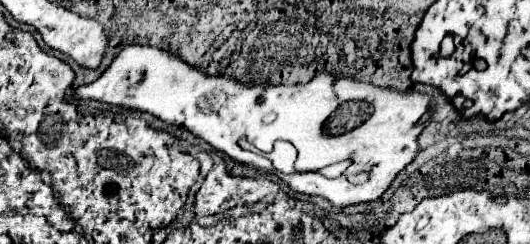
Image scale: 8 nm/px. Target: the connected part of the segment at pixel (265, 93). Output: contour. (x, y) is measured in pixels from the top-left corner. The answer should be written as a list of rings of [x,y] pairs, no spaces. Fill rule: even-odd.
[[[130,45],[130,47],[124,47],[114,59],[112,63],[108,65],[108,69],[92,83],[88,85],[80,85],[76,87],[74,95],[78,99],[96,99],[96,101],[102,101],[102,103],[112,103],[112,105],[120,105],[120,107],[128,107],[128,109],[136,109],[136,111],[144,111],[144,113],[150,113],[158,119],[162,119],[164,123],[168,125],[180,125],[184,129],[188,129],[192,135],[200,137],[202,141],[210,143],[216,151],[228,155],[230,159],[238,161],[238,141],[240,139],[246,139],[248,143],[252,143],[256,149],[260,151],[270,151],[272,145],[282,139],[282,141],[288,141],[296,147],[298,151],[298,157],[296,157],[296,163],[294,163],[294,169],[298,173],[308,173],[308,171],[320,171],[322,167],[328,167],[328,165],[334,165],[334,163],[340,163],[344,159],[352,159],[352,165],[344,171],[344,175],[340,177],[340,185],[328,185],[324,187],[324,199],[332,203],[332,207],[348,207],[348,205],[358,205],[358,203],[368,203],[368,201],[376,201],[388,187],[390,183],[394,181],[394,177],[416,157],[416,151],[418,151],[418,143],[416,143],[416,137],[422,133],[422,129],[430,123],[430,117],[432,117],[432,111],[430,111],[430,97],[428,95],[422,95],[422,93],[400,93],[400,91],[394,91],[394,89],[380,89],[380,87],[374,87],[374,85],[272,85],[272,87],[244,87],[240,85],[238,81],[232,81],[228,77],[210,77],[194,67],[188,67],[184,61],[180,61],[178,57],[172,57],[170,53],[164,53],[162,49],[158,47],[142,47],[142,45]],[[358,173],[366,173],[368,175],[368,181],[366,183],[350,183],[348,181],[348,175],[358,175]]]

